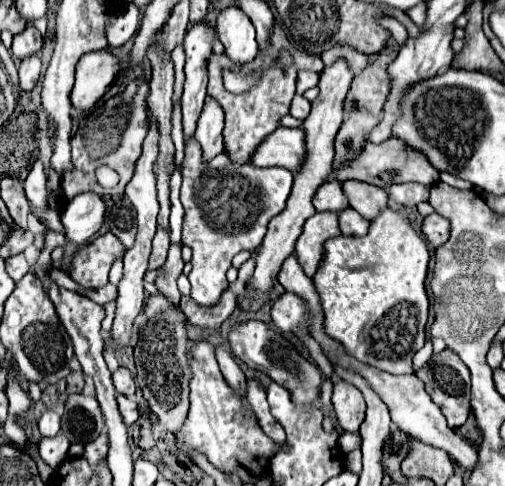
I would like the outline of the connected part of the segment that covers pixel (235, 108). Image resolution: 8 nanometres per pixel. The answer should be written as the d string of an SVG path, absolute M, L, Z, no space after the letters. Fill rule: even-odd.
M275 23L273 27L273 35L271 35L271 43L269 43L269 49L267 49L267 55L257 55L255 61L251 63L245 63L245 65L235 65L227 59L227 55L211 55L209 59L209 89L207 93L211 97L215 97L221 107L225 109L225 129L223 129L223 139L225 139L225 149L229 151L231 155L231 161L237 161L237 163L247 163L251 161L251 153L255 151L255 147L271 133L279 127L279 119L283 115L289 113L289 103L295 95L295 79L297 79L297 73L301 69L311 69L311 71L323 71L323 61L315 55L307 55L305 51L299 51L295 47L291 47L287 35L283 33L281 25ZM279 51L287 51L291 57L293 57L293 65L283 69L277 65L277 59L279 59ZM223 69L229 69L229 71L239 71L239 73L253 73L253 71L263 71L261 73L261 79L255 87L251 87L249 91L245 91L243 95L233 95L231 91L225 89L223 81L221 81L221 71Z

